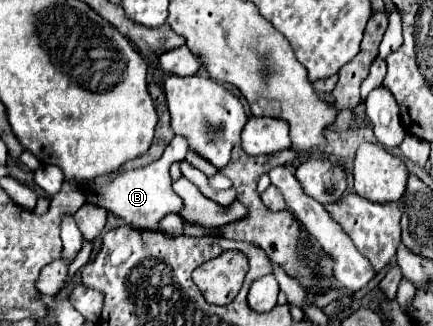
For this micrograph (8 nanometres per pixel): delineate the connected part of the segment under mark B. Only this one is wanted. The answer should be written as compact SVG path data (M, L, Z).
M173 137L173 141L167 145L165 153L161 159L157 159L155 163L135 169L135 171L125 171L121 173L117 179L113 179L111 183L103 185L103 187L93 187L91 193L87 193L87 201L105 207L107 211L119 215L121 219L125 219L127 225L135 227L135 229L159 229L161 219L169 213L179 213L185 205L183 199L173 191L171 187L171 175L169 175L169 167L173 161L181 161L185 159L189 151L189 141L185 141L185 137Z

